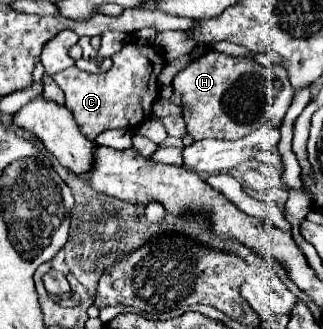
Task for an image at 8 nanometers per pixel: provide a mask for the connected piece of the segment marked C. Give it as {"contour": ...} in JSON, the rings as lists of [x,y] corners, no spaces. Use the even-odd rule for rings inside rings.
{"contour":[[[134,41],[126,43],[118,53],[112,55],[112,69],[106,73],[88,73],[80,71],[76,65],[68,67],[54,75],[54,81],[66,95],[64,107],[74,115],[78,129],[86,139],[94,141],[102,131],[108,129],[132,129],[144,121],[156,119],[160,121],[168,135],[182,137],[184,135],[184,119],[182,115],[154,117],[152,103],[156,101],[160,87],[158,75],[164,67],[162,55],[156,51],[154,45],[138,45]]]}

